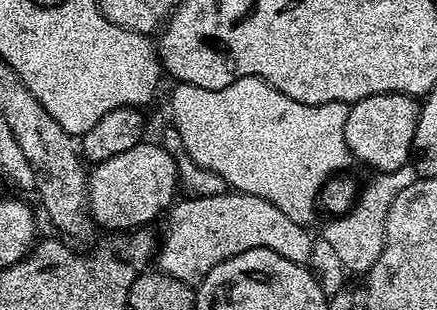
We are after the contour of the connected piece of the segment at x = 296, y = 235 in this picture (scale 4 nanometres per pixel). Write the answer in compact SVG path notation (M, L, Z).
M227 189L223 195L216 197L186 197L171 206L166 219L166 232L160 235L160 246L156 251L156 267L176 277L176 281L184 281L191 285L201 283L216 265L231 259L233 255L244 253L248 249L268 249L272 253L280 253L280 257L288 257L293 263L309 264L310 254L314 251L314 243L310 240L307 228L303 224L292 221L285 213L280 213L276 205L264 201L255 195L246 195L243 191Z

